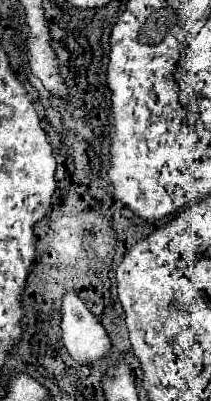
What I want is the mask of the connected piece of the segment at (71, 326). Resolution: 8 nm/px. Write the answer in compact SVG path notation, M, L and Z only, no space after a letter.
M68 290L60 306L62 314L62 342L70 356L92 366L92 362L104 358L110 352L110 338L100 320L78 298L76 290Z

